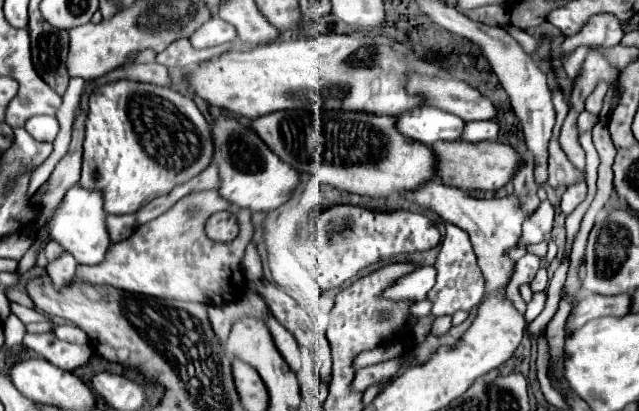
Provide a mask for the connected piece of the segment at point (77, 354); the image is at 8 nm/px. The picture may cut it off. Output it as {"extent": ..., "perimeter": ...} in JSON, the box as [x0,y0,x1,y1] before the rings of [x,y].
{"extent":[24,331,94,371],"perimeter":[[[48,331],[48,333],[42,333],[42,335],[26,333],[24,343],[32,351],[42,353],[44,359],[48,359],[50,363],[54,363],[56,367],[66,369],[66,371],[74,371],[76,367],[86,365],[94,355],[92,345],[78,345],[78,343],[60,341],[54,335],[54,331]]]}

